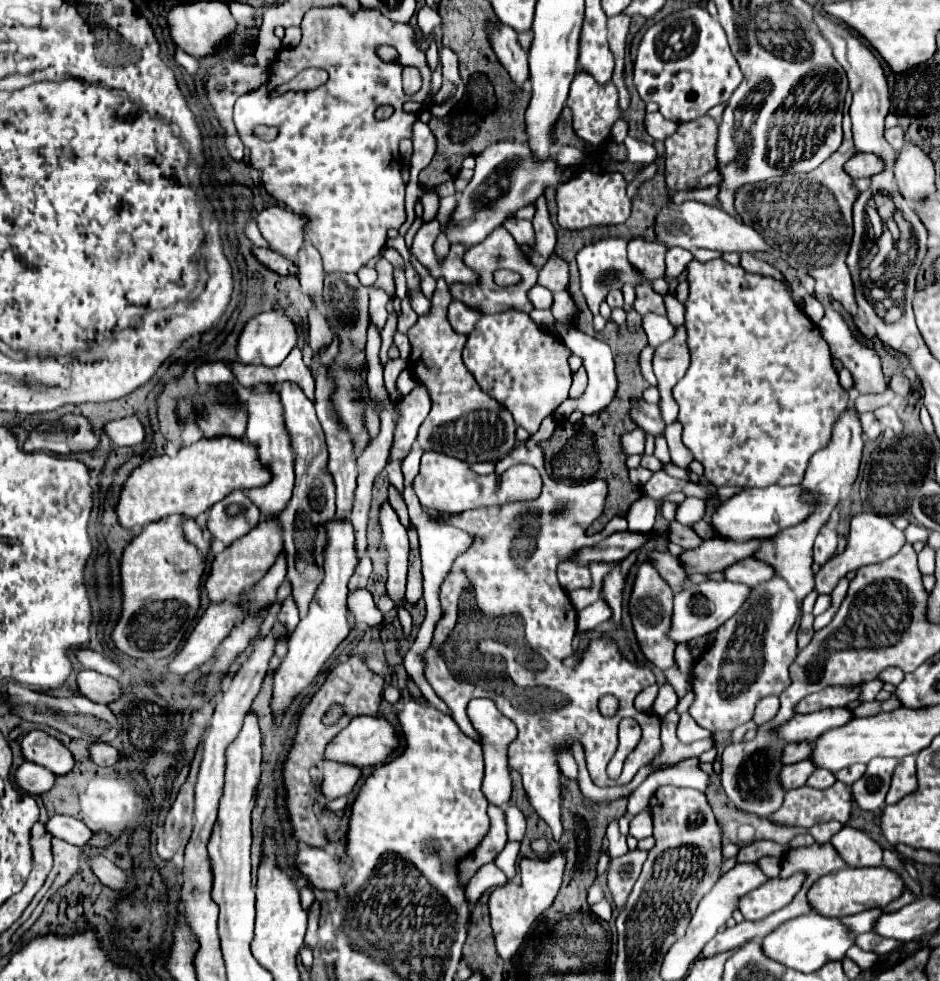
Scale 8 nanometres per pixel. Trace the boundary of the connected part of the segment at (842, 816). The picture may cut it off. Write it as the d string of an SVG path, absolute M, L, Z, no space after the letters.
M840 782L826 790L802 786L796 790L788 790L782 808L772 812L768 820L772 824L800 828L810 828L814 824L822 824L828 820L838 820L846 824L846 820L850 818L850 808L852 808L850 788L846 788Z

